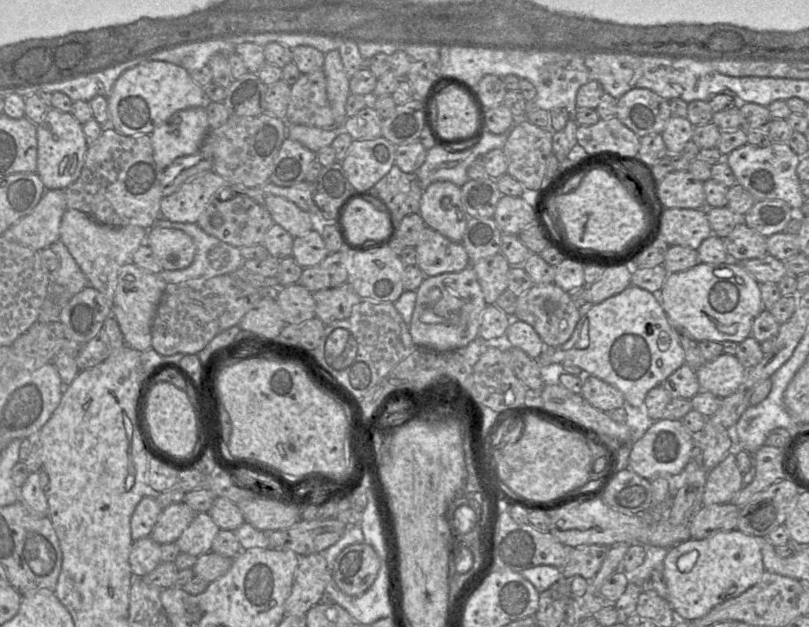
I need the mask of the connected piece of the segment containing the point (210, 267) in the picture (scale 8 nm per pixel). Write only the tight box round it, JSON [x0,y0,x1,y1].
[153,217,244,284]

